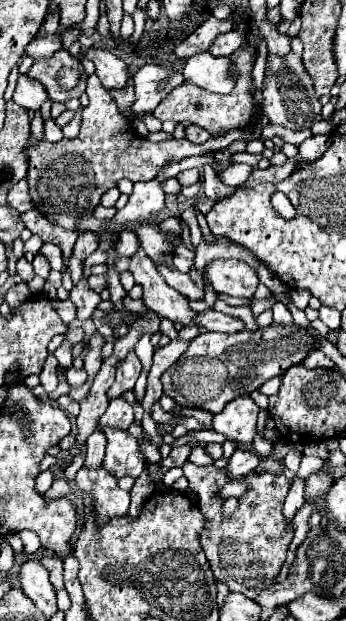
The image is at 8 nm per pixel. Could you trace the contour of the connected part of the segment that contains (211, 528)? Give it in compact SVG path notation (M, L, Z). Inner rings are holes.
M186 462L182 468L190 488L198 494L196 504L206 518L198 540L214 572L214 578L226 582L232 592L240 592L246 598L256 598L262 590L262 586L258 586L258 576L278 576L286 560L288 546L294 538L294 528L282 514L282 506L292 480L288 480L284 474L268 472L242 476L248 490L238 498L238 510L232 516L222 516L220 490L228 480L232 480L226 470L216 466L196 466L192 462Z

